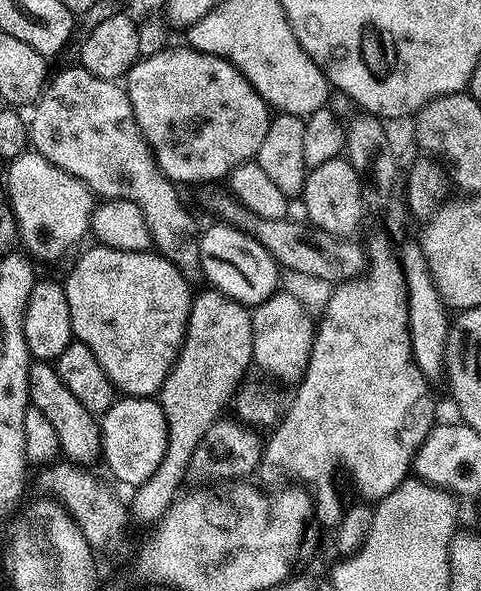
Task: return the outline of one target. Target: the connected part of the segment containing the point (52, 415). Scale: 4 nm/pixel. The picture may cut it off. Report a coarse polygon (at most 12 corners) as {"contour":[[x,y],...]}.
{"contour":[[49,361],[29,367],[30,408],[57,431],[68,462],[94,466],[103,451],[85,411]]}

